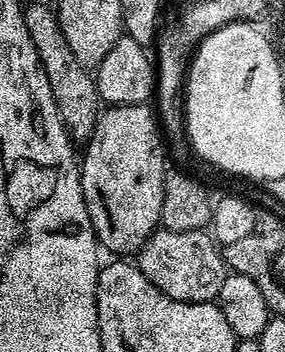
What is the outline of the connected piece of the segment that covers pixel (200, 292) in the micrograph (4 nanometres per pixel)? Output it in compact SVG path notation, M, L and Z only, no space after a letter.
M158 228L136 251L135 264L155 288L180 302L213 302L227 273L218 243L205 230L177 232Z

